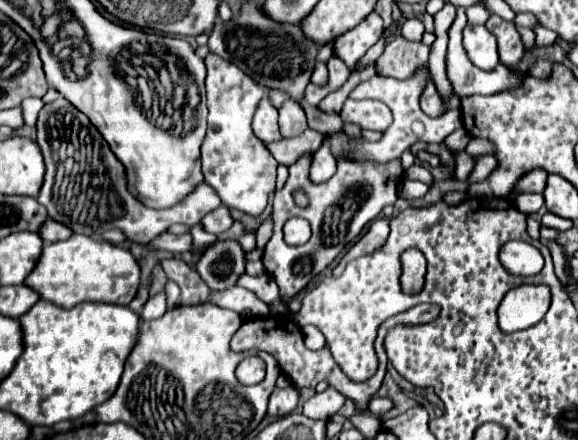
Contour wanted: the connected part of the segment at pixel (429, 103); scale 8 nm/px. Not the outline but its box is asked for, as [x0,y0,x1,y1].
[421,77,443,117]

